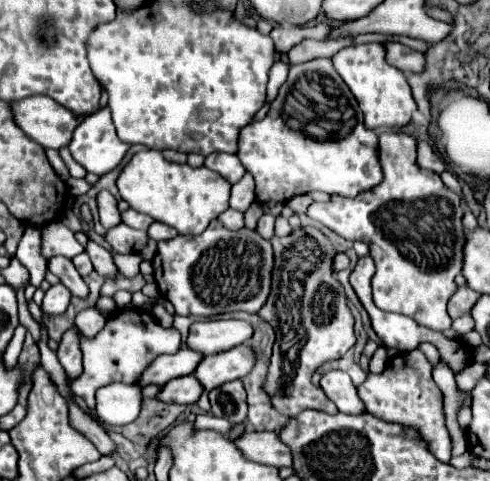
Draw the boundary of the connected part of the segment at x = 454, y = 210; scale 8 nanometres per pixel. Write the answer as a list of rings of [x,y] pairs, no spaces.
[[[382,131],[378,137],[380,137],[380,163],[384,171],[384,181],[374,189],[360,193],[354,199],[336,195],[332,197],[330,203],[314,203],[308,209],[308,217],[326,225],[344,239],[356,239],[376,247],[370,249],[370,257],[376,263],[376,273],[372,277],[372,295],[378,309],[412,317],[418,325],[434,331],[450,329],[452,319],[446,313],[446,303],[458,289],[454,279],[462,271],[462,257],[464,257],[462,249],[466,241],[464,225],[462,225],[462,217],[464,217],[462,201],[454,191],[450,191],[442,183],[440,175],[418,167],[416,139],[412,135]]]

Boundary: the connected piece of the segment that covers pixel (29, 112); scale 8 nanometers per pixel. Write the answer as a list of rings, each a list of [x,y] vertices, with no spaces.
[[[32,95],[28,99],[12,103],[12,107],[16,125],[30,139],[46,149],[56,151],[70,145],[76,125],[84,121],[84,115],[76,115],[70,109],[64,109],[46,95]]]

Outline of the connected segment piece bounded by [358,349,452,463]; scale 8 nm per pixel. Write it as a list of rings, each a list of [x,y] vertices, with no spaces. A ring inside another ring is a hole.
[[[416,349],[416,351],[410,351],[410,353],[400,353],[396,359],[390,361],[390,365],[384,369],[384,373],[380,373],[380,375],[372,375],[370,373],[366,377],[366,381],[358,387],[358,395],[364,401],[368,413],[372,413],[374,417],[380,417],[384,421],[400,423],[400,425],[408,425],[408,427],[416,429],[424,437],[424,443],[428,445],[428,451],[432,451],[432,455],[438,457],[438,461],[444,461],[444,463],[450,461],[452,441],[450,441],[450,435],[448,435],[448,431],[444,427],[442,393],[440,393],[440,389],[436,387],[436,383],[432,379],[432,365],[430,365],[430,361],[426,359],[426,355],[422,351]]]

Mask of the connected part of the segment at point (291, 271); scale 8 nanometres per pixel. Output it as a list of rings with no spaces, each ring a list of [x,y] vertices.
[[[302,227],[288,237],[274,237],[272,247],[276,257],[272,291],[258,313],[276,331],[264,391],[272,397],[272,407],[286,417],[296,417],[306,409],[334,415],[338,413],[336,405],[326,397],[322,387],[312,385],[310,377],[320,365],[340,359],[356,343],[354,317],[346,307],[344,289],[332,271],[336,249],[314,227]]]

